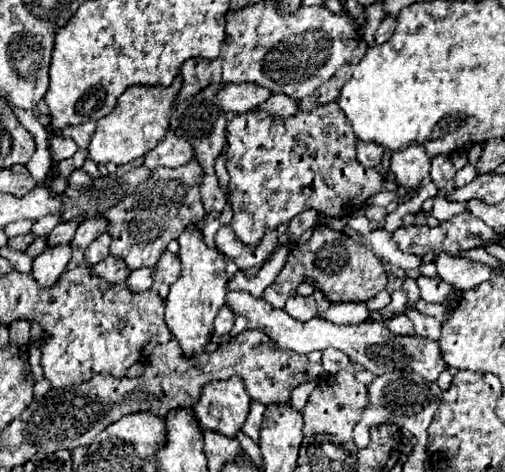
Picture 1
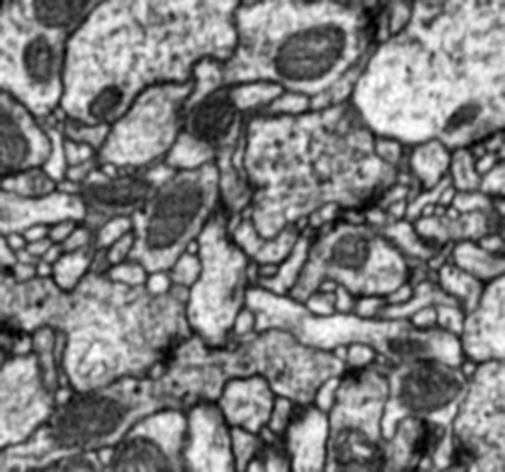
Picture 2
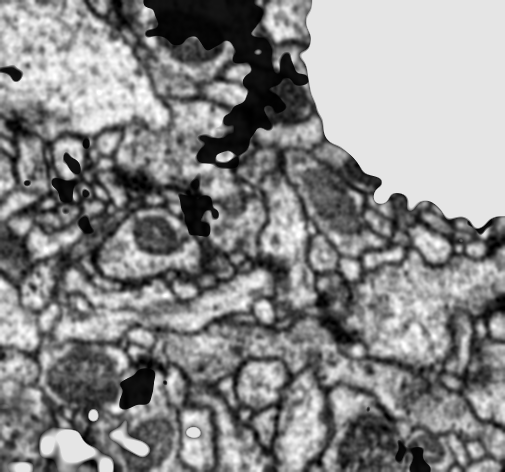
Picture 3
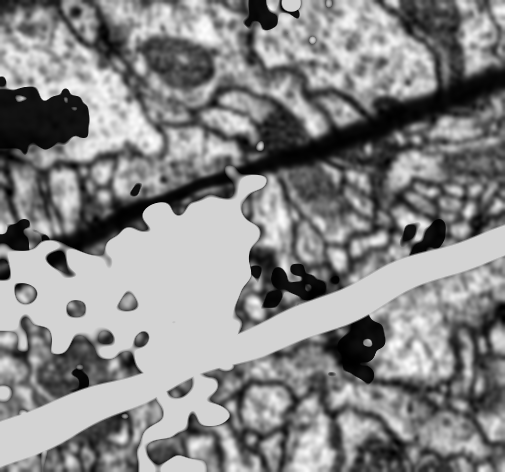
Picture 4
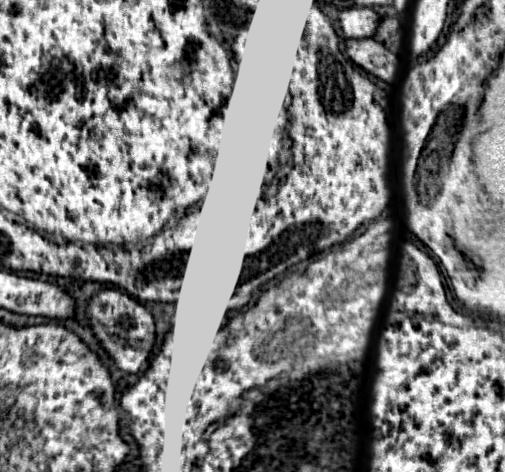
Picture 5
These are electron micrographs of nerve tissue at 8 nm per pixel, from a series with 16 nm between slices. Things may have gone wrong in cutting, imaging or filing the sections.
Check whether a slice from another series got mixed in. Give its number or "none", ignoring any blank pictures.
5

